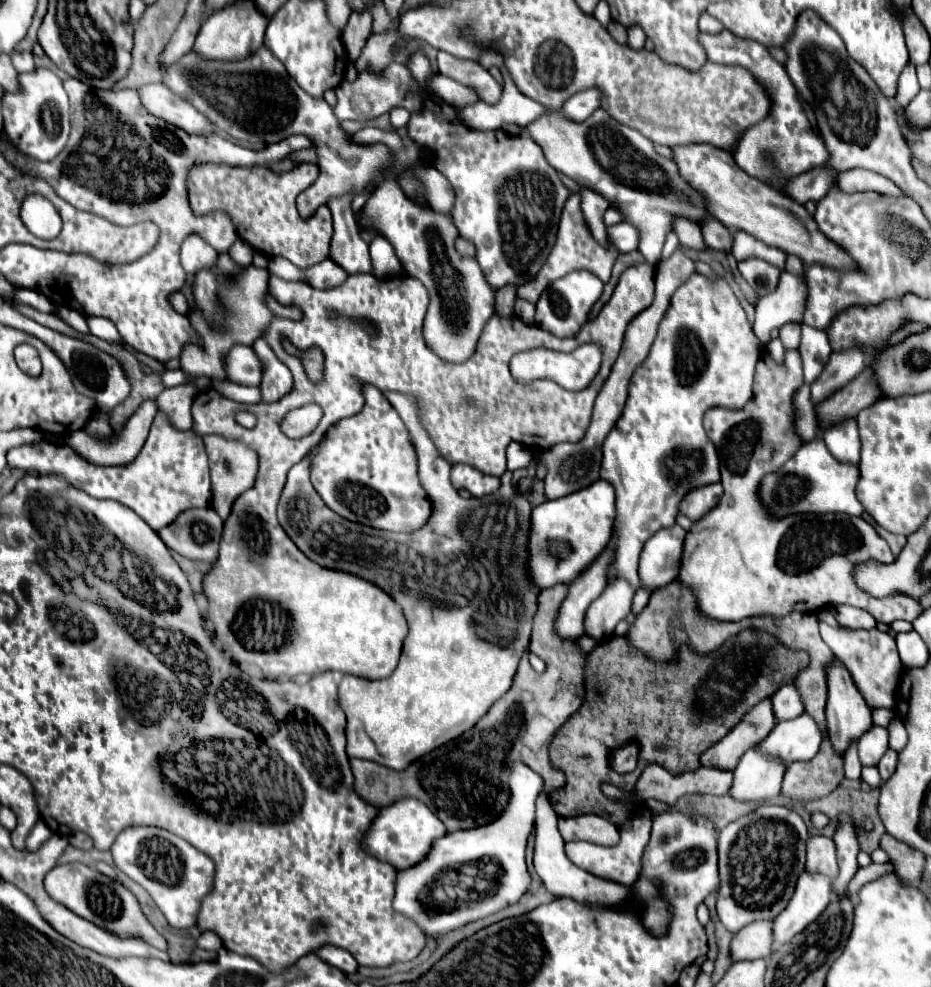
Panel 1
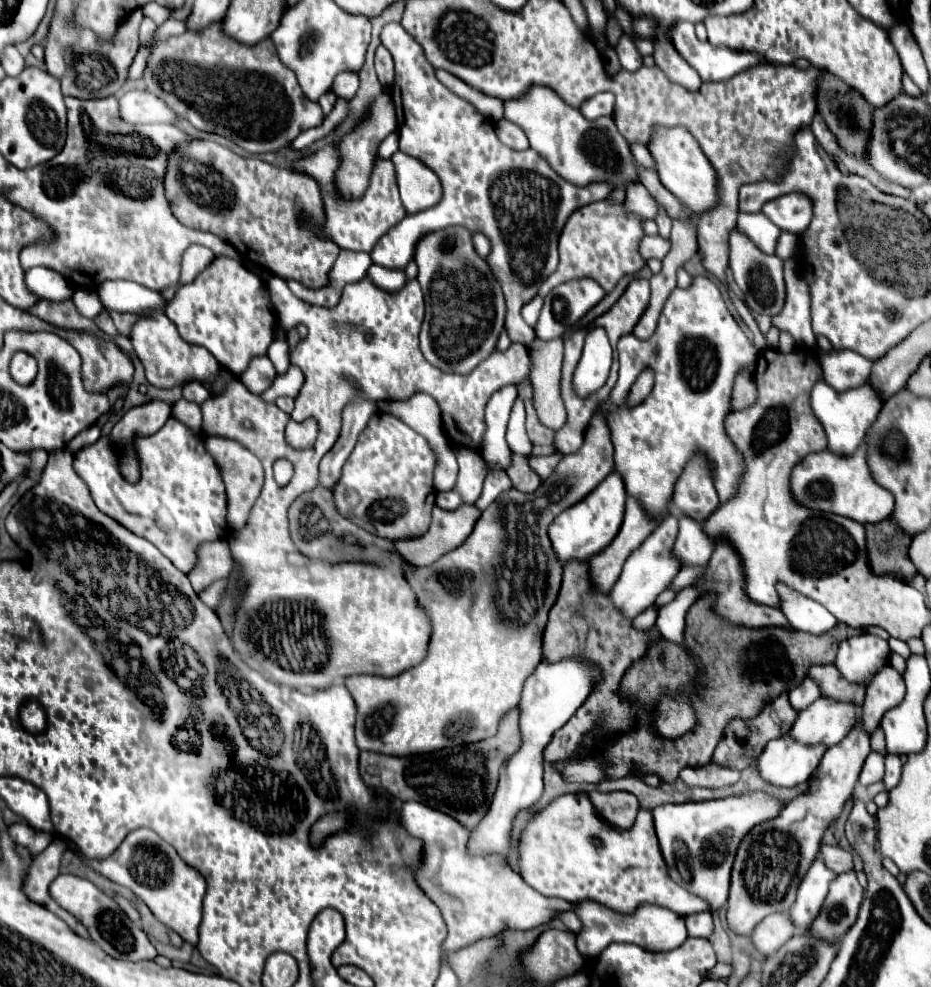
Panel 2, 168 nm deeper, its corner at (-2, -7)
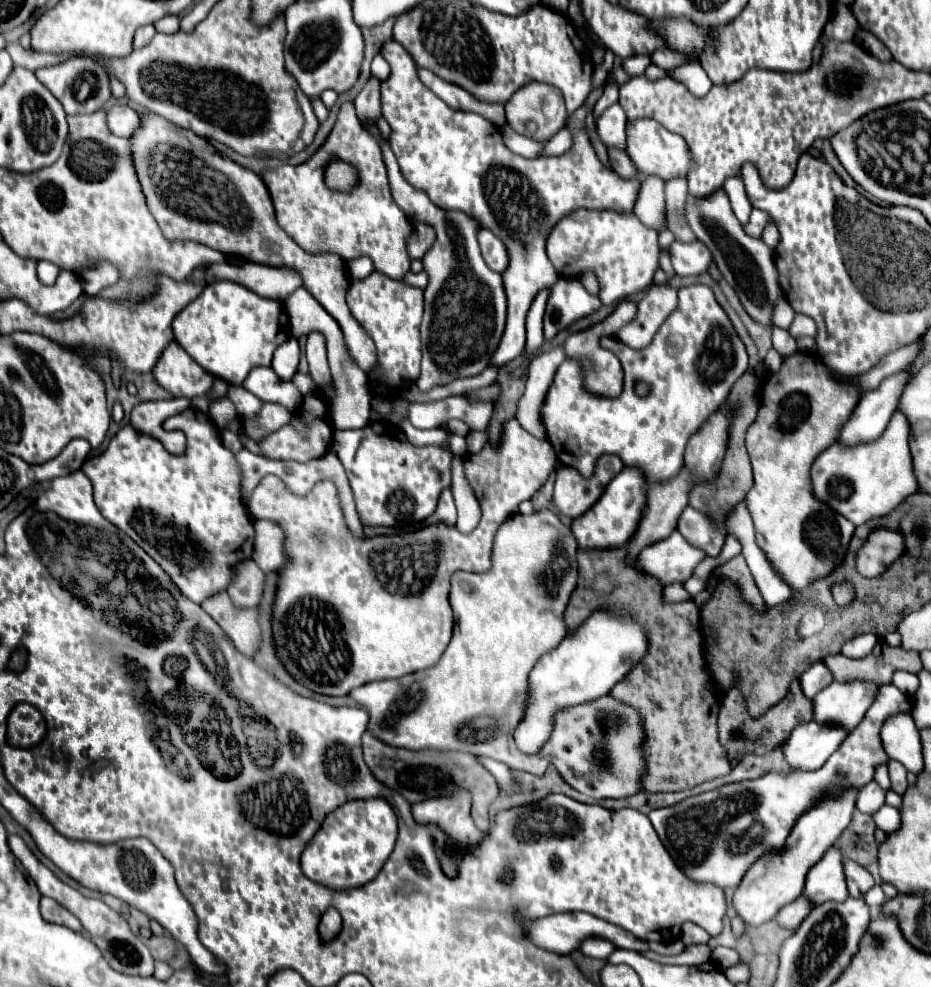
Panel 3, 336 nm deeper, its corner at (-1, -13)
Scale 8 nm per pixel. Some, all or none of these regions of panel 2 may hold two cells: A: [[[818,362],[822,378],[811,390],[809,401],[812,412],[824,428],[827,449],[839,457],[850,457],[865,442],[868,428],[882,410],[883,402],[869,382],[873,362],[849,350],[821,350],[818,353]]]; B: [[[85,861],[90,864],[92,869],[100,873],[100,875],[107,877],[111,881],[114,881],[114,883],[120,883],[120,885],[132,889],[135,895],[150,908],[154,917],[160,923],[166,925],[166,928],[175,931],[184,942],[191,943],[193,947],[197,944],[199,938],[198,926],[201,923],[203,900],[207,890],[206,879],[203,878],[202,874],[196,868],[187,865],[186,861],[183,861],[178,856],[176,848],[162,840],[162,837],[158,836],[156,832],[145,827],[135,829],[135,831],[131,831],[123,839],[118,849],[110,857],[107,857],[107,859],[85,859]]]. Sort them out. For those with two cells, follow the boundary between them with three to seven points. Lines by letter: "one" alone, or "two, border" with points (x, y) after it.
A: two, border (822, 378), (839, 391), (868, 382)
B: one

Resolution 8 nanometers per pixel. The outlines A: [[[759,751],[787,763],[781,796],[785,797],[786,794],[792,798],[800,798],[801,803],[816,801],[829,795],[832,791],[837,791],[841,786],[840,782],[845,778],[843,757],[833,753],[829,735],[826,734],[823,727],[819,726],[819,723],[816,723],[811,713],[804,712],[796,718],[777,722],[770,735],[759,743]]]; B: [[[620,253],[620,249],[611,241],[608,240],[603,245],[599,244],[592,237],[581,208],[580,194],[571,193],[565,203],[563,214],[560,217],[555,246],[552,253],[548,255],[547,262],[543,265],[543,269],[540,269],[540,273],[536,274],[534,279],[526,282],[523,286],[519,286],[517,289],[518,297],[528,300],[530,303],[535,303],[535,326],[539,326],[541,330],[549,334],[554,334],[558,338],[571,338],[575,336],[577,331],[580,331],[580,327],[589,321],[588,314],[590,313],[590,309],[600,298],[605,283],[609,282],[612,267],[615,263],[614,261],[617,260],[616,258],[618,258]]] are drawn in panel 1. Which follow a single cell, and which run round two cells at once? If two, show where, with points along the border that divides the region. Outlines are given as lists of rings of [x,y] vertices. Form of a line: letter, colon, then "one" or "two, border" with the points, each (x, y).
A: two, border (826, 734), (811, 758), (796, 760), (787, 765)
B: two, border (604, 283), (587, 269), (575, 269), (552, 281), (534, 302)

